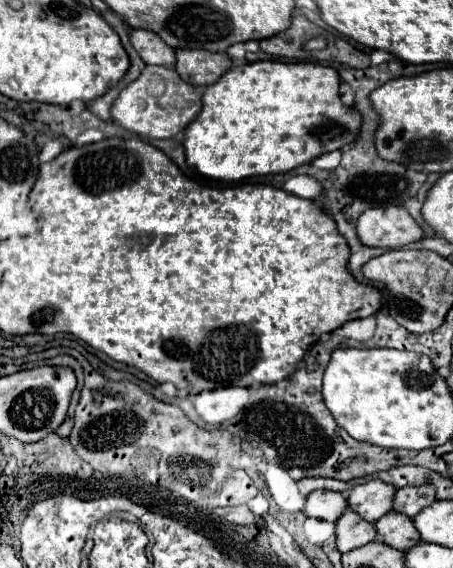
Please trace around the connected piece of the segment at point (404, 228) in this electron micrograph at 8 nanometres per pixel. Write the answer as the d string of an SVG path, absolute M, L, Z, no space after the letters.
M396 205L366 209L358 219L356 233L364 245L382 249L404 247L424 237L424 231L410 217L410 213L404 207Z

